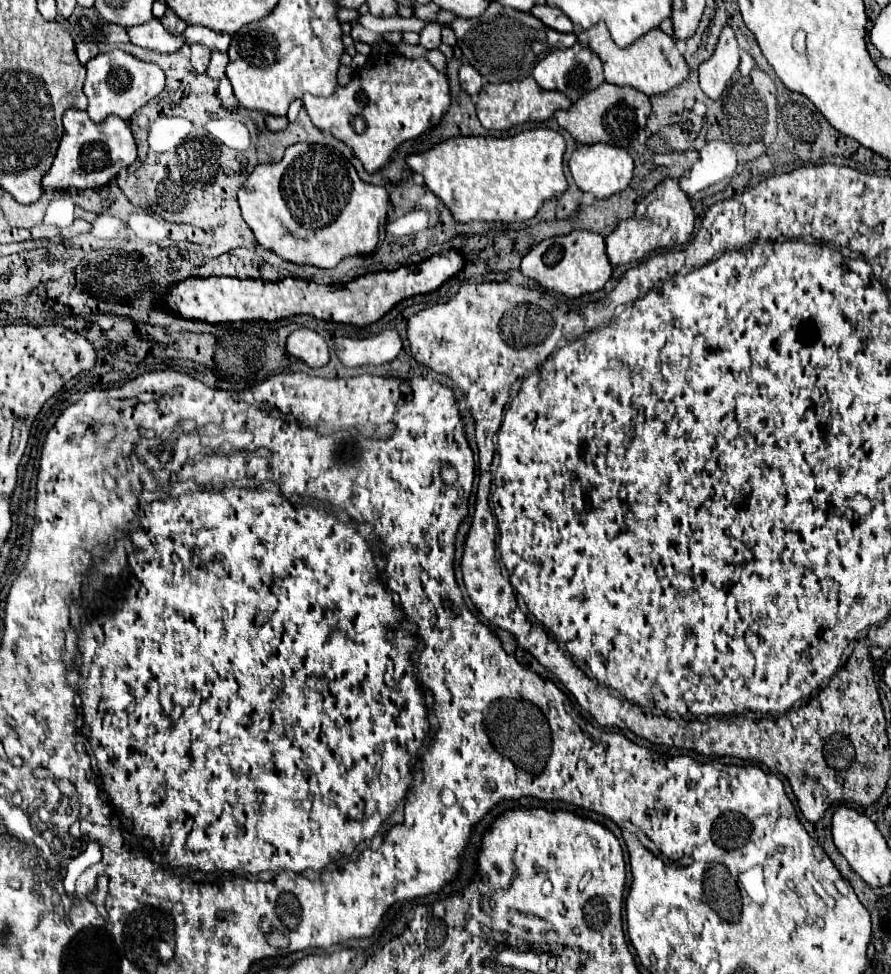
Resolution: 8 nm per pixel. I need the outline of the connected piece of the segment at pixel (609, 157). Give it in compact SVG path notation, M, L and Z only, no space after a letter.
M603 143L579 145L569 157L569 171L581 191L589 191L597 199L607 199L613 193L623 191L633 179L633 159L623 147L613 147L613 145L603 145Z

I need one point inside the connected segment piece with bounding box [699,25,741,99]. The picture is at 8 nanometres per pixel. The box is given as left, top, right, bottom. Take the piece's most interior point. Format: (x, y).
(714, 74)

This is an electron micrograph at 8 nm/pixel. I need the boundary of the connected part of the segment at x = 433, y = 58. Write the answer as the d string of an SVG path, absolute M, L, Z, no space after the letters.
M429 49L429 51L425 53L425 57L429 59L429 63L431 63L435 69L445 71L445 57L443 57L443 53L441 53L439 49Z

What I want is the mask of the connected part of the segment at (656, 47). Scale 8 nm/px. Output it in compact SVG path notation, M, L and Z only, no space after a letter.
M595 25L593 29L577 31L577 41L591 51L595 51L603 63L603 75L607 83L613 85L629 85L645 95L661 95L669 91L673 85L679 85L689 75L689 67L683 55L675 49L675 41L671 35L663 33L661 29L651 29L649 33L641 35L633 45L617 47L605 29L605 25Z

